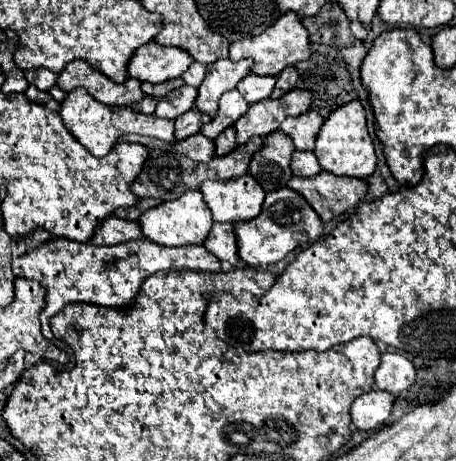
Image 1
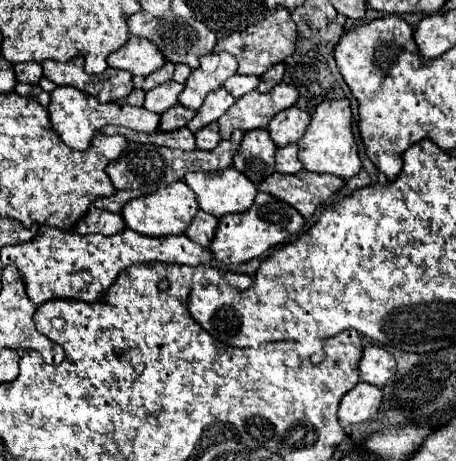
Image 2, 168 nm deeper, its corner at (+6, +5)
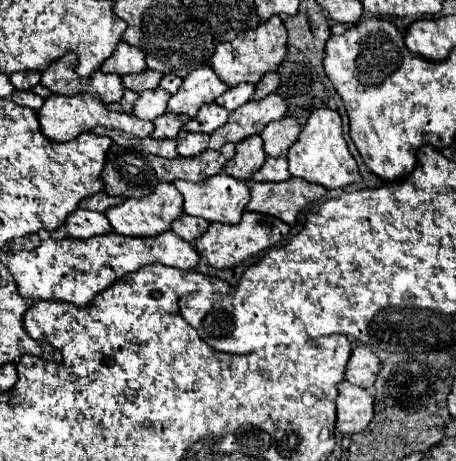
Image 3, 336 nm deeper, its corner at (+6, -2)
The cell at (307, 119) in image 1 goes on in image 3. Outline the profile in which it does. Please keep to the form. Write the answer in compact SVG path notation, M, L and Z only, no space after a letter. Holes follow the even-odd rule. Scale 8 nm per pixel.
M284 116L280 120L270 122L260 134L262 140L264 140L264 152L268 156L274 156L274 158L286 156L288 148L300 136L300 130L302 130L302 126L292 116Z

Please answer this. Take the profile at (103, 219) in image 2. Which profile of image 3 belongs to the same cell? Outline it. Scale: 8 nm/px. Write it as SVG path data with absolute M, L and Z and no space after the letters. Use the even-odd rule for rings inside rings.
M76 210L72 212L66 222L64 222L70 238L92 238L98 234L108 234L112 232L112 224L108 222L108 218L100 212L92 212L92 210Z

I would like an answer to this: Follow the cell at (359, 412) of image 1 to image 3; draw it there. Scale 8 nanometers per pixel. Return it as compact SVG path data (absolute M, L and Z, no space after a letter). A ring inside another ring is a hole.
M346 380L338 388L340 394L336 398L336 430L342 434L364 432L374 418L374 400L370 390L348 384Z

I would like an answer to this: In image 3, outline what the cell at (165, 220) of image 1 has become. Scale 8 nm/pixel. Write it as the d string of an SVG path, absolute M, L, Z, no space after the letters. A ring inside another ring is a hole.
M158 184L156 190L146 196L146 198L128 198L124 204L114 206L112 210L106 212L106 218L110 220L112 228L116 234L124 234L124 236L140 236L140 238L150 238L150 236L158 236L160 232L170 230L172 222L176 218L180 218L184 214L184 200L180 196L180 192L172 186L172 184Z

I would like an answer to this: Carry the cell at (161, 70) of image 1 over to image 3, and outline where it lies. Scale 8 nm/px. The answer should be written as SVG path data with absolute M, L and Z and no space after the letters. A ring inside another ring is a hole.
M120 42L120 46L114 50L114 54L100 66L100 70L104 74L140 74L144 70L148 70L146 60L144 60L144 52L140 52L140 48L130 46L126 42Z

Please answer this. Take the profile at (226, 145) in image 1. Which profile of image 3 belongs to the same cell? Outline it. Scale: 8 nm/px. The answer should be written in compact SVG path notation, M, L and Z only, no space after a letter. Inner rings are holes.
M182 130L176 140L178 140L178 154L180 156L198 156L200 152L204 152L208 148L210 136L192 134L192 132Z

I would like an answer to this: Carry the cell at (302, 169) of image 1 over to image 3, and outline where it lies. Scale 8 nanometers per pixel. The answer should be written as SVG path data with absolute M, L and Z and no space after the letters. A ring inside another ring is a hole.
M266 158L264 166L254 174L256 182L284 182L292 174L288 172L288 160L286 158Z

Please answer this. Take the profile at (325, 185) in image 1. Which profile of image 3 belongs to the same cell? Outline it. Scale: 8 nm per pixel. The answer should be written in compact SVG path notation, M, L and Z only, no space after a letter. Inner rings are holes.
M290 178L284 182L256 182L250 190L252 198L246 210L270 214L294 226L298 214L308 204L320 200L326 192L326 188L320 188L318 184L308 184L300 178Z

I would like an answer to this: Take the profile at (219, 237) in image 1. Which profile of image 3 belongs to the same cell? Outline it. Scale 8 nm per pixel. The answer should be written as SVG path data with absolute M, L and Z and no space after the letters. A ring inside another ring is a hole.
M182 214L174 224L172 224L172 230L186 242L194 242L200 234L204 234L208 230L208 222L206 220L200 220L200 218L194 218L194 216L188 216L188 214Z

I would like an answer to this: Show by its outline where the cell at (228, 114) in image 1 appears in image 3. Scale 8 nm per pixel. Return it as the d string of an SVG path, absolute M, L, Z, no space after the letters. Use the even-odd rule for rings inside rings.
M210 102L210 104L202 104L196 118L190 120L188 124L184 124L184 128L188 132L206 132L206 134L210 134L216 128L224 126L226 122L228 122L228 110Z

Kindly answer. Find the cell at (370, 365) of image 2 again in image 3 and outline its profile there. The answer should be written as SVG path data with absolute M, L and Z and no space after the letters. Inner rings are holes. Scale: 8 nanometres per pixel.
M358 344L352 348L350 362L346 366L346 380L360 388L372 388L376 382L376 376L380 374L380 360L372 350L364 344Z

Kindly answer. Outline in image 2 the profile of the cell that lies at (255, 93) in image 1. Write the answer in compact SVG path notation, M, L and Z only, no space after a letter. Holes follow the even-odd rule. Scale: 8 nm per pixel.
M232 75L226 83L224 83L224 89L234 97L234 99L240 99L242 95L246 95L248 91L254 91L258 85L258 77L254 75Z

